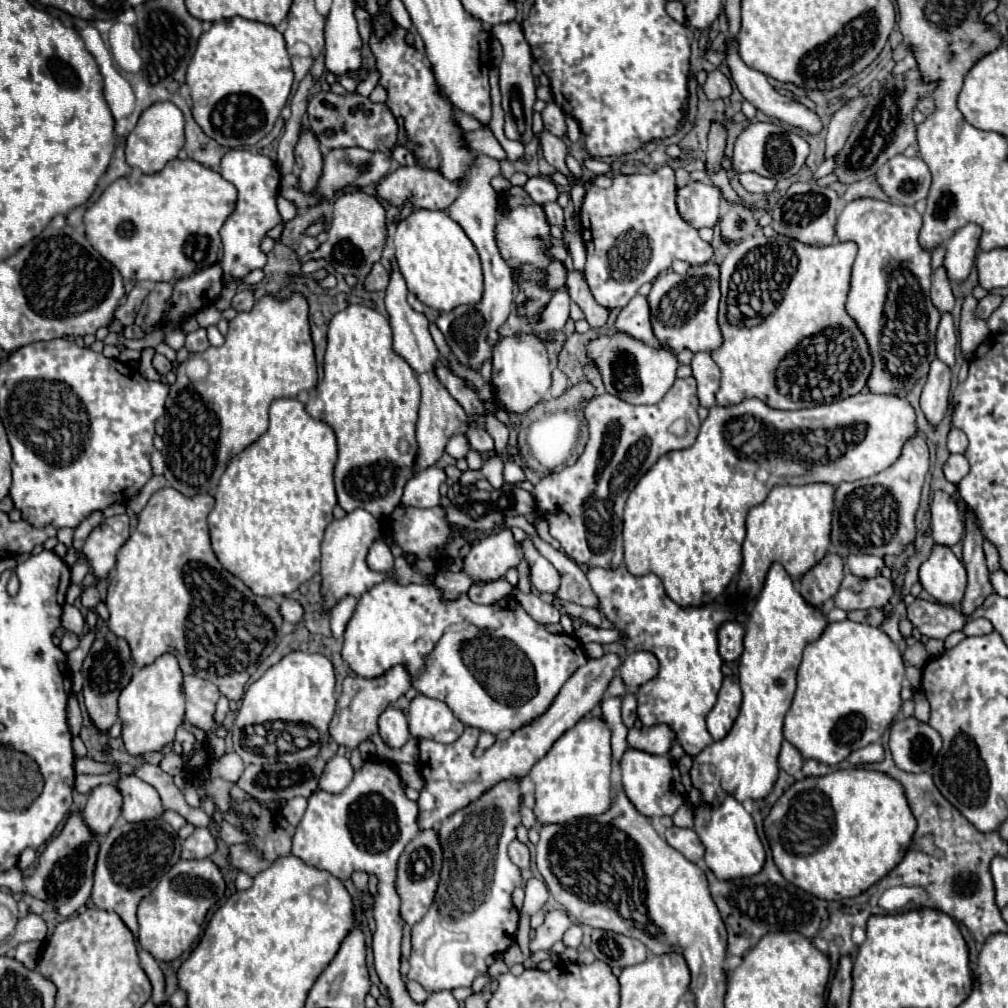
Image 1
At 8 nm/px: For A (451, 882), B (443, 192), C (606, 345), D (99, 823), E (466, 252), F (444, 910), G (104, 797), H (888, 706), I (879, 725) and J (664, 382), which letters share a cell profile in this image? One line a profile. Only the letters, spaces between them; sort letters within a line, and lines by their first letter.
A F
B
C J
D G
E
H I

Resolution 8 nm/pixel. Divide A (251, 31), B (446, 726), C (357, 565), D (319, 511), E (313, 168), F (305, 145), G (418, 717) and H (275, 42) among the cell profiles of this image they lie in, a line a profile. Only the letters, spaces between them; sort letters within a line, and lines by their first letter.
A H
B G
C
D
E F

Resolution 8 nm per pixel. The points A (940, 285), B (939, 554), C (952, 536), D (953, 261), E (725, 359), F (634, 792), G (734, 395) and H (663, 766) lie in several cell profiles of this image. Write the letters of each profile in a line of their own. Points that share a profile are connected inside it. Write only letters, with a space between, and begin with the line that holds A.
A
B
C
D
E G
F H

